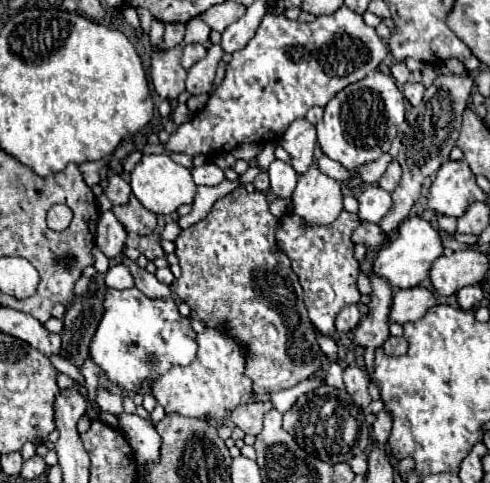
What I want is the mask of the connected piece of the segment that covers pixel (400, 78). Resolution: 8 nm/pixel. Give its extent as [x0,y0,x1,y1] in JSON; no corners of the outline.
[391,63,410,85]

